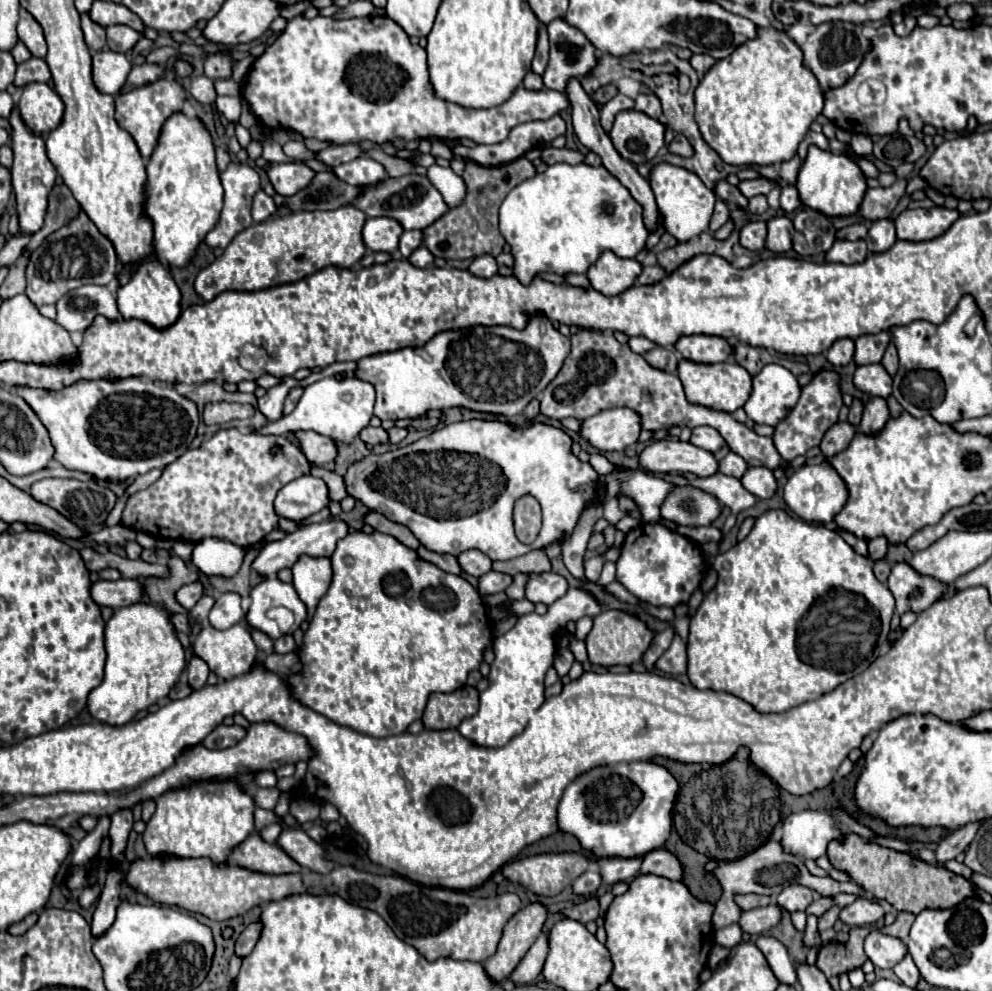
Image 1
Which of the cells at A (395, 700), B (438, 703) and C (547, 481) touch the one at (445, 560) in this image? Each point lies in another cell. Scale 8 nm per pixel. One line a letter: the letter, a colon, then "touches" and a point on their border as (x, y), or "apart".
A: touches (436, 565)
B: apart
C: touches (437, 551)

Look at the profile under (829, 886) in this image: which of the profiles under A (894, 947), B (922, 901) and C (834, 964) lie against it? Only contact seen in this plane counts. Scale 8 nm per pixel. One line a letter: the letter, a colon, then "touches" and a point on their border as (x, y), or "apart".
A: apart
B: touches (860, 886)
C: apart

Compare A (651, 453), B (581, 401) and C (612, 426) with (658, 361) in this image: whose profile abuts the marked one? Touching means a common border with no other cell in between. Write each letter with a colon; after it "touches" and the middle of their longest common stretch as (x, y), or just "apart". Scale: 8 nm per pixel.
A: apart
B: touches (657, 367)
C: apart

